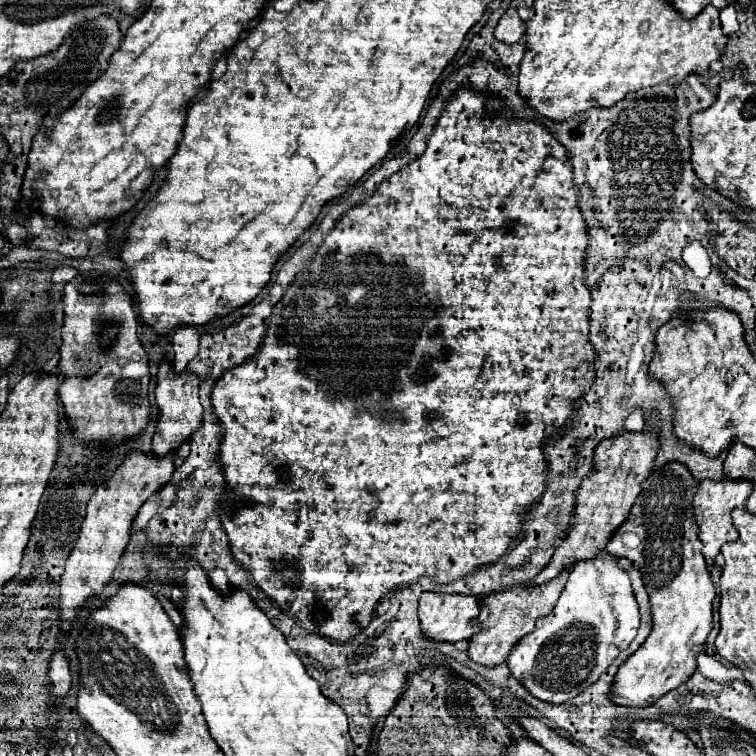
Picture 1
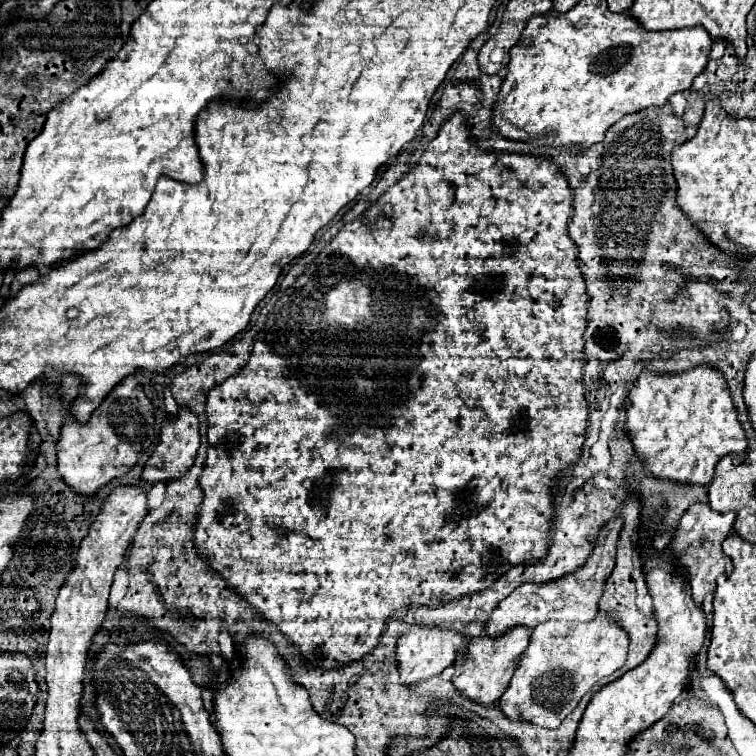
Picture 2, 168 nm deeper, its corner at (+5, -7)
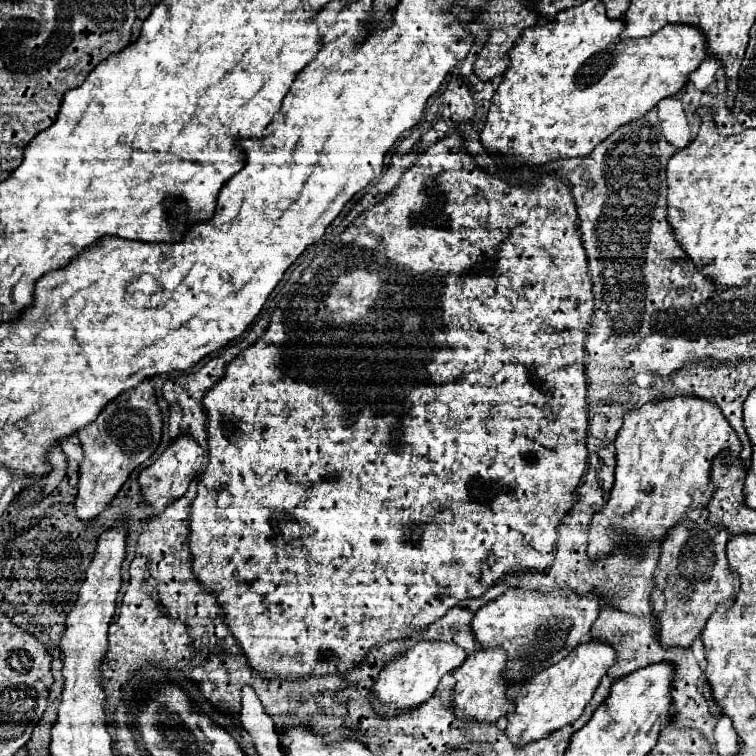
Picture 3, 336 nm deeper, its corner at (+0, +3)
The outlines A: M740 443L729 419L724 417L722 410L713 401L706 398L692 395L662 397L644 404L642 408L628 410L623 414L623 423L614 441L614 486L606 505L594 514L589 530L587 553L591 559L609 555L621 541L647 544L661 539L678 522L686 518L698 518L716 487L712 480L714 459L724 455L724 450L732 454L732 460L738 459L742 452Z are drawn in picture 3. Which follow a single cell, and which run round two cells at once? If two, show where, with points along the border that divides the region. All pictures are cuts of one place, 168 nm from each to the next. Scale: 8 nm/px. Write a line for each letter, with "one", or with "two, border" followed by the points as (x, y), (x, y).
A: one

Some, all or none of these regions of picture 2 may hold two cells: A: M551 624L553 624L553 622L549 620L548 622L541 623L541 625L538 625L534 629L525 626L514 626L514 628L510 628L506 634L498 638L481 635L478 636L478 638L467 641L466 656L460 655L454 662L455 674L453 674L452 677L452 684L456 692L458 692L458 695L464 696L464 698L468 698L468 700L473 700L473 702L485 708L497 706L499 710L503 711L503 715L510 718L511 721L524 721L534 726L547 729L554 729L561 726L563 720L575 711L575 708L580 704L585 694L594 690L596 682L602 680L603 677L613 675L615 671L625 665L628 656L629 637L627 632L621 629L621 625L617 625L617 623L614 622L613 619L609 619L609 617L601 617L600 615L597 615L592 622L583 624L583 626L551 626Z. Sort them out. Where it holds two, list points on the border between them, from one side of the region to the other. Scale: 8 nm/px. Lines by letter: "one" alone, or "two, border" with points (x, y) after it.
A: two, border (533, 629), (526, 647), (515, 660), (515, 667), (509, 683), (500, 695), (497, 705)

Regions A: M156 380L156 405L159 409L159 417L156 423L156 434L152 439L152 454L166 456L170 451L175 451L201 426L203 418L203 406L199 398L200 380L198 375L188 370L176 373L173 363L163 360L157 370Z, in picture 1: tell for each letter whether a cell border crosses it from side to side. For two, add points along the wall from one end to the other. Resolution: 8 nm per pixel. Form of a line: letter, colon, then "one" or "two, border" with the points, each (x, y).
A: one

